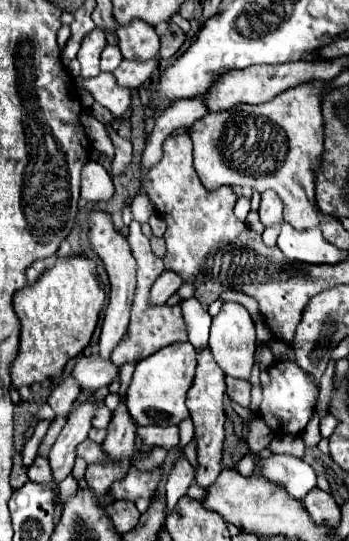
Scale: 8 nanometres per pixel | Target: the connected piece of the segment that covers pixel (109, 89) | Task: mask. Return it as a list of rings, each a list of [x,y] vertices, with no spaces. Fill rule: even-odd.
[[[99,73],[93,79],[75,79],[79,89],[87,89],[97,103],[107,107],[115,117],[121,117],[131,105],[131,89],[117,85],[113,73]]]

